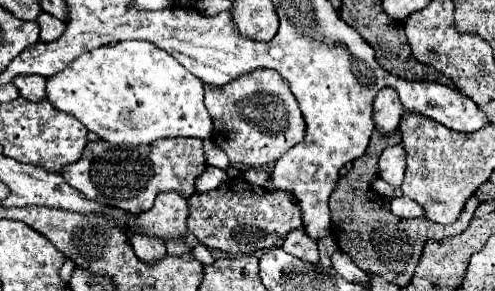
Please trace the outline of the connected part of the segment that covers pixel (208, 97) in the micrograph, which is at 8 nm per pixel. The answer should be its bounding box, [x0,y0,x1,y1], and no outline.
[205,70,305,168]

